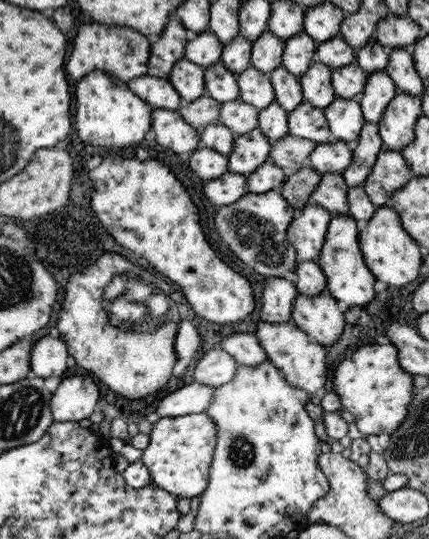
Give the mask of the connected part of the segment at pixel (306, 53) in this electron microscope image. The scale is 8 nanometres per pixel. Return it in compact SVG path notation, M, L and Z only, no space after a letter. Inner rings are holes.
M304 33L290 37L284 41L281 66L296 78L304 76L314 61L315 47L316 42Z

